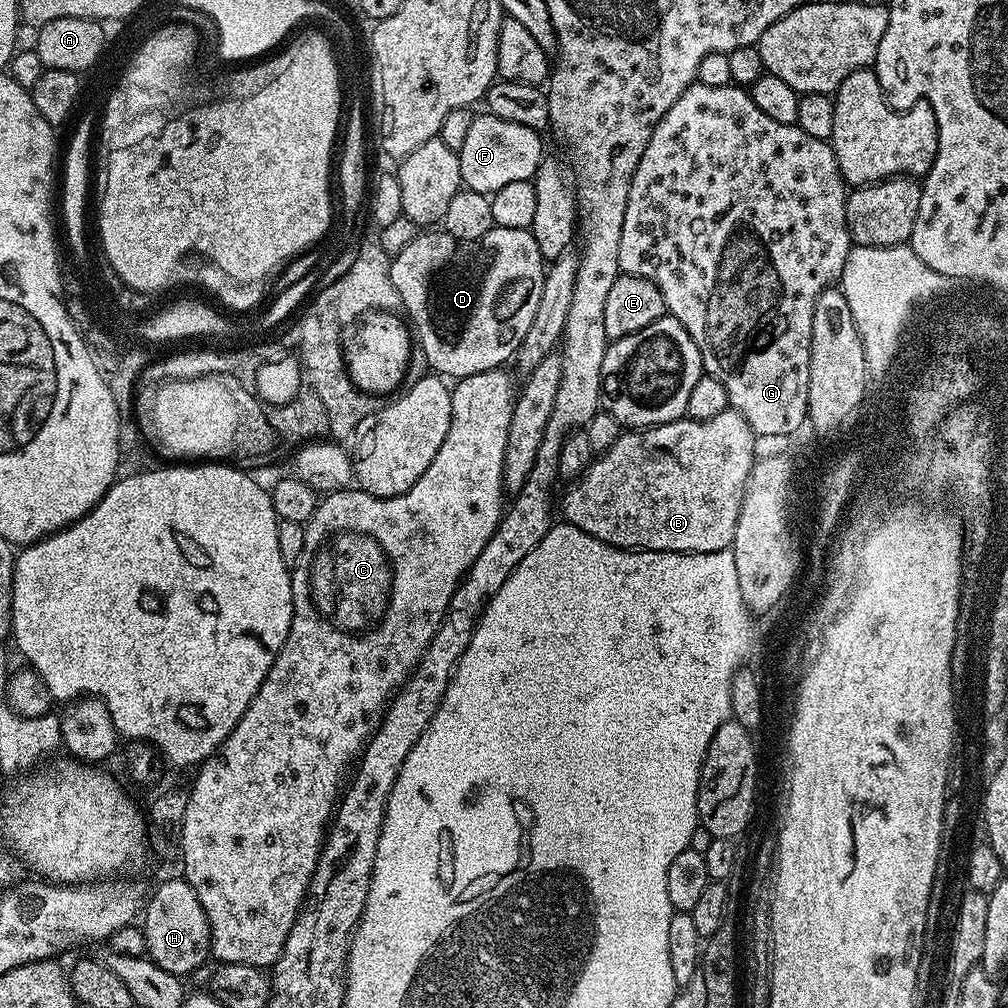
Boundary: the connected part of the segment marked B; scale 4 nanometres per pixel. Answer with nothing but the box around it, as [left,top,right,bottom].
[564,410,758,552]

